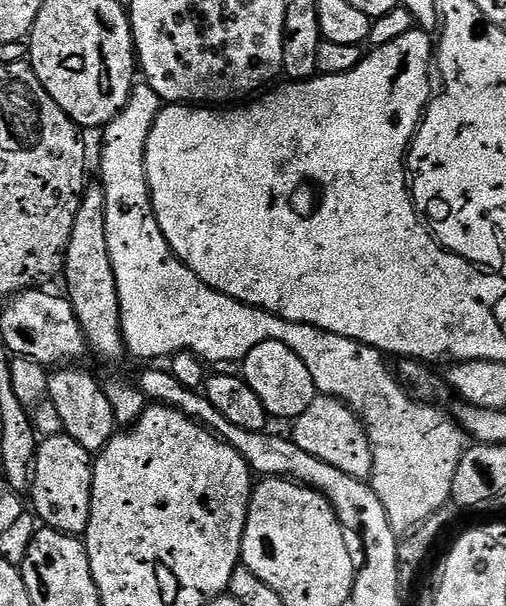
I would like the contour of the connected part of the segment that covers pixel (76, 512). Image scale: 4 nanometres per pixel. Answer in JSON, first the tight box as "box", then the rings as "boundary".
{"box":[31,432,93,536],"boundary":[[[64,432],[48,435],[37,447],[37,459],[33,461],[31,495],[33,510],[50,530],[58,530],[74,536],[84,535],[91,516],[91,492],[93,491],[93,458],[83,444],[75,444]]]}

